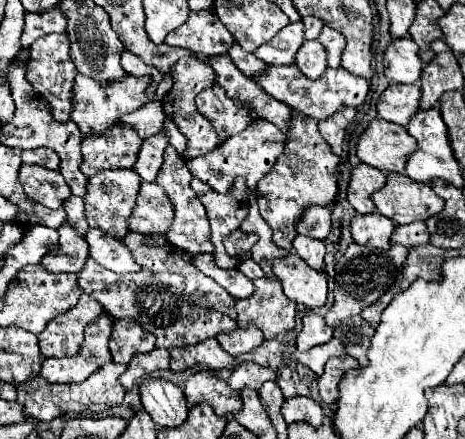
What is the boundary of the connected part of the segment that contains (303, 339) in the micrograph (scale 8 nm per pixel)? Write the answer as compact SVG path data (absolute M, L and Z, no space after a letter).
M313 312L303 316L303 330L297 336L297 350L305 352L317 344L329 342L333 338L333 330L325 324L325 320Z

